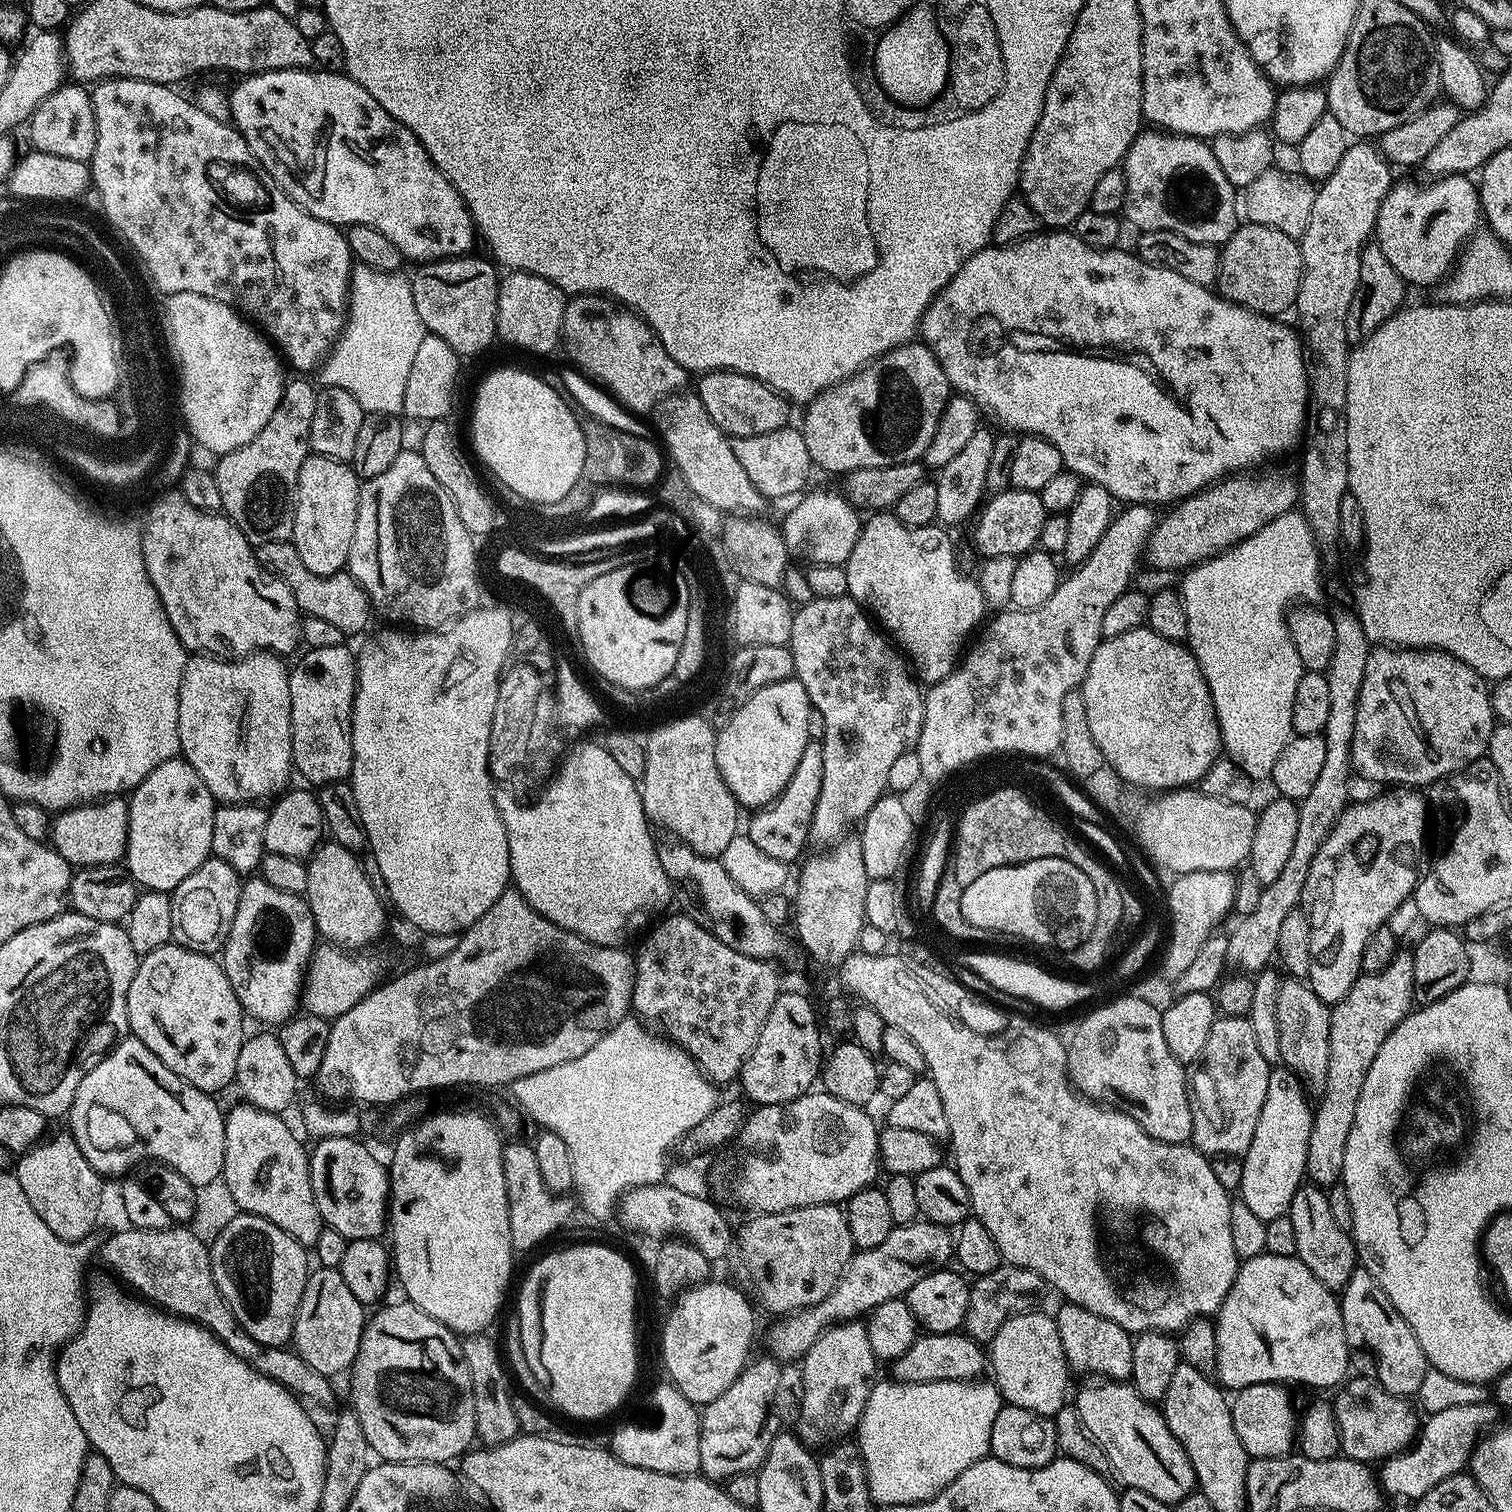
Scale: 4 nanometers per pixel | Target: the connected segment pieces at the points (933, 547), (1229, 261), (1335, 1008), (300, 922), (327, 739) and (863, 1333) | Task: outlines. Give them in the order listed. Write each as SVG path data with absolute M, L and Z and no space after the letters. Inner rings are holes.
M880 510L872 515L874 516L869 520L867 517L863 521L858 540L854 542L850 558L844 565L848 595L869 613L875 616L876 612L875 619L882 625L883 631L895 637L907 659L914 665L919 679L925 685L931 686L952 672L965 647L964 639L972 631L975 633L978 625L985 619L984 597L980 595L980 586L975 579L967 580L956 570L956 552L952 549L952 540L944 533L947 531L943 527L912 528L888 510Z
M1244 222L1222 246L1218 288L1227 299L1255 312L1284 314L1280 312L1295 305L1303 273L1300 245L1295 239L1270 225Z
M1397 951L1396 956L1381 972L1364 972L1350 986L1350 990L1330 1008L1330 1054L1328 1069L1322 1085L1324 1097L1315 1105L1310 1130L1310 1146L1306 1150L1307 1179L1316 1186L1341 1183L1346 1158L1346 1138L1354 1126L1354 1113L1358 1110L1358 1094L1362 1082L1382 1042L1414 1008L1414 962L1412 952Z
M248 878L240 885L240 897L236 903L234 910L234 922L228 931L228 941L224 944L222 949L222 967L226 978L230 982L230 986L234 992L239 992L240 1004L244 1008L245 1015L252 1019L261 1020L261 1025L264 1026L279 1026L286 1020L292 1019L297 1013L295 1008L296 992L300 985L301 969L304 969L305 957L308 956L309 944L318 942L318 933L316 930L316 923L312 917L312 911L308 909L307 899L295 896L294 894L286 894L286 890L274 890L274 886L270 886L270 882L261 880L259 878Z
M339 644L338 646L322 646L321 648L308 648L305 653L305 656L302 657L296 665L291 665L290 671L288 673L288 685L290 686L290 726L292 727L292 763L294 765L295 771L298 773L298 776L300 772L302 779L309 780L309 782L304 781L309 785L316 784L312 786L323 786L326 784L339 784L341 782L347 781L352 774L352 699L356 696L356 658L353 649L348 649L348 646L345 646L344 644Z
M845 1322L824 1332L802 1358L804 1389L800 1392L800 1413L794 1432L809 1449L823 1444L836 1444L851 1437L860 1426L860 1415L868 1401L872 1371L878 1358L870 1350L870 1338L865 1325Z

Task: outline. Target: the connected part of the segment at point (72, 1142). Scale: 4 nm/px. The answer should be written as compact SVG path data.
M61 1131L61 1136L56 1136L53 1140L45 1139L34 1148L28 1149L19 1157L20 1160L14 1167L14 1175L18 1186L22 1186L26 1198L30 1201L30 1206L34 1206L34 1211L58 1238L62 1238L67 1243L78 1242L79 1240L88 1240L96 1231L96 1223L100 1220L100 1183L102 1177L86 1162L82 1150L78 1150L76 1140L71 1132Z

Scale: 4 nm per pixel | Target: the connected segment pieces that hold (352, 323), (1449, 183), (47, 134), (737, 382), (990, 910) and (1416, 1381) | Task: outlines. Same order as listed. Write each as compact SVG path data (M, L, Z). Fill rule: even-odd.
M353 267L350 299L346 304L348 325L340 341L335 341L332 357L330 352L328 365L321 370L320 376L327 387L341 388L354 394L354 398L358 398L358 406L362 406L365 413L400 416L404 411L406 378L410 378L410 366L426 329L422 318L418 318L418 310L414 310L411 287L384 288L380 279L381 273L375 268Z
M1464 174L1441 175L1425 188L1396 182L1385 194L1378 210L1374 240L1382 254L1386 254L1390 266L1409 285L1439 281L1457 255L1461 242L1473 231L1472 223L1476 215L1481 215L1482 205L1477 185L1468 179Z
M76 82L65 83L37 105L30 127L35 151L58 154L58 158L91 161L96 149L96 114L89 89Z
M717 370L703 373L699 380L698 395L702 406L706 406L706 414L710 414L712 421L729 437L770 434L770 430L778 430L789 423L789 401L771 385L754 376Z
M1043 856L1025 864L1011 864L1005 868L986 868L980 876L973 876L971 882L963 885L961 912L966 922L985 928L990 934L1005 932L1008 936L1021 936L1032 944L1041 944L1044 948L1062 948L1069 950L1078 947L1090 930L1098 915L1097 899L1094 894L1094 882L1074 866L1074 862L1062 856Z
M1358 1266L1338 1299L1348 1351L1351 1359L1356 1359L1359 1371L1383 1386L1392 1396L1415 1397L1430 1365L1422 1346L1418 1346L1418 1338L1414 1338L1414 1330L1410 1330L1410 1326L1406 1326L1406 1318L1394 1310L1394 1302L1390 1302L1386 1290L1378 1286L1363 1266Z

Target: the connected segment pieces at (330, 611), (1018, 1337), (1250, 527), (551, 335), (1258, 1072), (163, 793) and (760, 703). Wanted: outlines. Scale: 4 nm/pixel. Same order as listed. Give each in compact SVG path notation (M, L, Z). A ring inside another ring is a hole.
M283 539L267 540L255 545L256 560L263 568L274 573L279 580L286 582L296 599L297 609L307 616L323 618L326 622L338 626L346 634L360 632L368 624L370 613L369 593L360 585L347 570L334 572L329 576L316 574L302 566L302 558L298 558L298 550L291 542Z
M1040 1311L1012 1316L994 1334L990 1345L991 1379L1004 1404L1022 1406L1022 1410L1052 1418L1066 1406L1070 1369L1062 1350L1060 1325L1049 1313L1047 1316Z
M1225 478L1203 490L1196 492L1186 500L1179 501L1178 506L1171 509L1169 516L1161 515L1156 521L1156 527L1146 541L1148 560L1156 568L1180 568L1187 570L1197 564L1211 560L1212 557L1241 544L1250 538L1262 526L1274 522L1282 514L1293 511L1298 504L1298 488L1288 480L1236 480L1240 478Z
M509 271L500 281L496 334L524 352L552 352L562 340L566 294L546 278L529 272Z
M1221 1015L1216 1019L1206 1046L1202 1046L1202 1056L1190 1072L1192 1147L1209 1158L1243 1157L1254 1138L1262 1102L1266 1102L1269 1071L1258 1050L1254 1026L1247 1018Z
M177 758L162 762L162 766L154 769L154 771L152 771L137 788L133 788L130 793L130 799L128 800L128 851L126 853L126 871L128 875L136 881L141 889L171 894L185 878L190 874L194 874L194 870L198 870L203 866L204 861L209 859L212 851L211 834L214 833L214 820L217 809L217 801L212 799L206 782L202 782L202 778L198 778L198 770L194 770L194 766L190 766L187 760Z
M798 679L783 680L774 686L766 686L758 690L744 704L735 709L736 712L724 724L724 729L716 732L716 749L714 758L718 762L718 770L741 809L754 808L763 810L772 801L783 794L784 787L790 782L798 762L802 758L802 750L806 750L810 737L807 734L807 714L810 711L808 695Z

